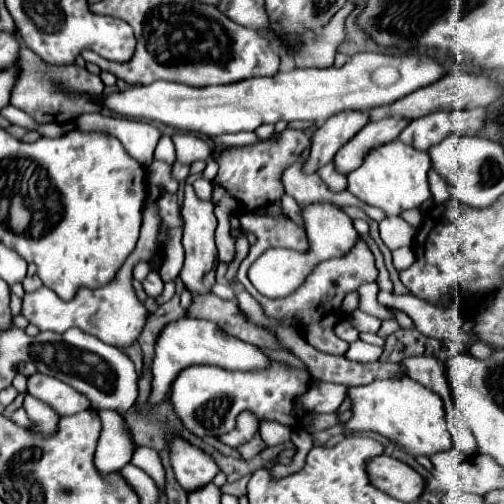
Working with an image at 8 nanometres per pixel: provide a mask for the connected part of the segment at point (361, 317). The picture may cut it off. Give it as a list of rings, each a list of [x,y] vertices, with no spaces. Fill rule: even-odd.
[[[354,311],[350,313],[350,321],[352,325],[362,333],[362,331],[370,331],[370,333],[376,333],[380,329],[380,321],[364,311]]]

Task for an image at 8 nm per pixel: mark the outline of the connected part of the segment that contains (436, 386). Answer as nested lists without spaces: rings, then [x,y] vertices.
[[[408,357],[402,365],[412,381],[438,393],[444,401],[446,413],[452,415],[452,391],[448,389],[448,379],[444,377],[442,363],[434,357]]]

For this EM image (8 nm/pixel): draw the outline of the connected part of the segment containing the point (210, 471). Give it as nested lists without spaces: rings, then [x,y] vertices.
[[[170,437],[170,445],[172,445],[170,461],[176,479],[186,493],[194,493],[212,483],[212,479],[218,475],[218,467],[210,455],[202,453],[200,449],[192,447],[190,443],[178,437]]]

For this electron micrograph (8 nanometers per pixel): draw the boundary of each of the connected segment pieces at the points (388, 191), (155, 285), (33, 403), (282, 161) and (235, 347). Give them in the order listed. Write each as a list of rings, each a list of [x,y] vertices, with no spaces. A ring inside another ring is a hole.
[[[396,139],[366,153],[362,165],[348,173],[348,191],[372,207],[384,209],[386,215],[400,215],[406,209],[420,207],[422,201],[432,197],[428,189],[428,169],[430,161],[426,151],[412,149]]]
[[[148,273],[148,277],[142,281],[142,289],[148,297],[158,297],[162,293],[162,287],[164,287],[164,283],[160,281],[158,273]]]
[[[26,395],[24,397],[24,409],[28,413],[28,417],[36,423],[36,431],[42,433],[54,433],[56,425],[58,425],[58,415],[50,405],[44,405],[40,399]]]
[[[286,129],[276,141],[262,141],[250,147],[236,147],[218,157],[218,175],[214,179],[214,213],[218,219],[216,227],[216,245],[218,245],[218,261],[230,265],[236,257],[236,239],[230,233],[230,215],[244,215],[264,209],[278,201],[284,193],[280,183],[280,173],[284,167],[292,165],[300,159],[304,147],[310,147],[310,139],[302,131]]]
[[[182,317],[174,323],[168,323],[156,339],[156,355],[154,355],[154,363],[152,363],[154,379],[152,379],[152,393],[150,393],[148,403],[150,403],[150,407],[160,405],[164,401],[164,397],[168,395],[166,391],[168,391],[170,383],[176,379],[180,369],[186,369],[188,365],[218,365],[218,367],[230,369],[230,371],[250,371],[250,369],[264,369],[268,363],[270,363],[270,359],[258,347],[224,333],[212,321]]]

